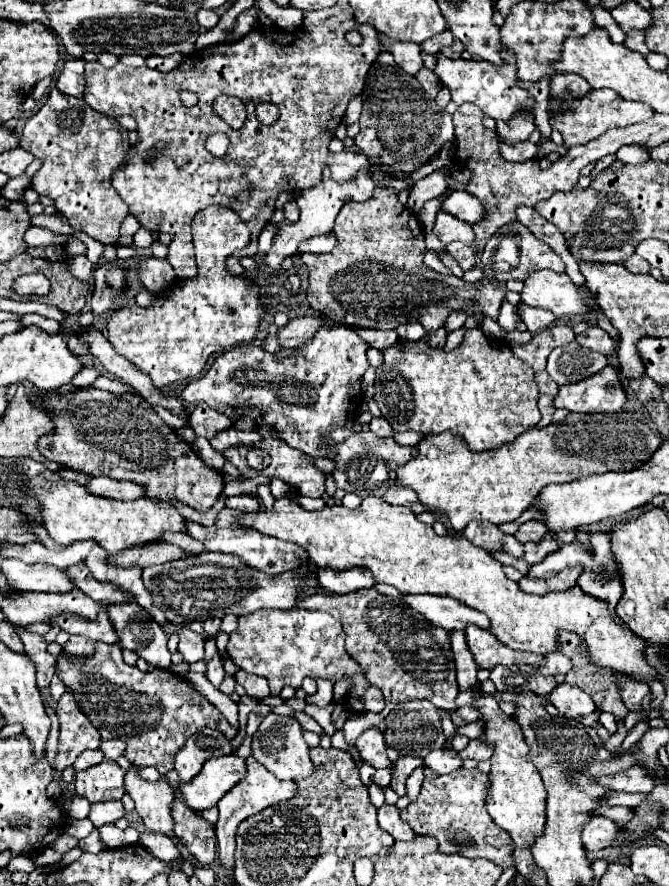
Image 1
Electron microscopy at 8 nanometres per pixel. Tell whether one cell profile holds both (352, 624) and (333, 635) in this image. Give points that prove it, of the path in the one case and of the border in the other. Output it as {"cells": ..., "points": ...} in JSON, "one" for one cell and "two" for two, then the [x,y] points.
{"cells":"two","points":[[298,608],[325,612],[341,622],[346,635],[345,647],[347,653],[361,666],[364,680],[368,683],[368,686],[380,689],[383,699]]}

